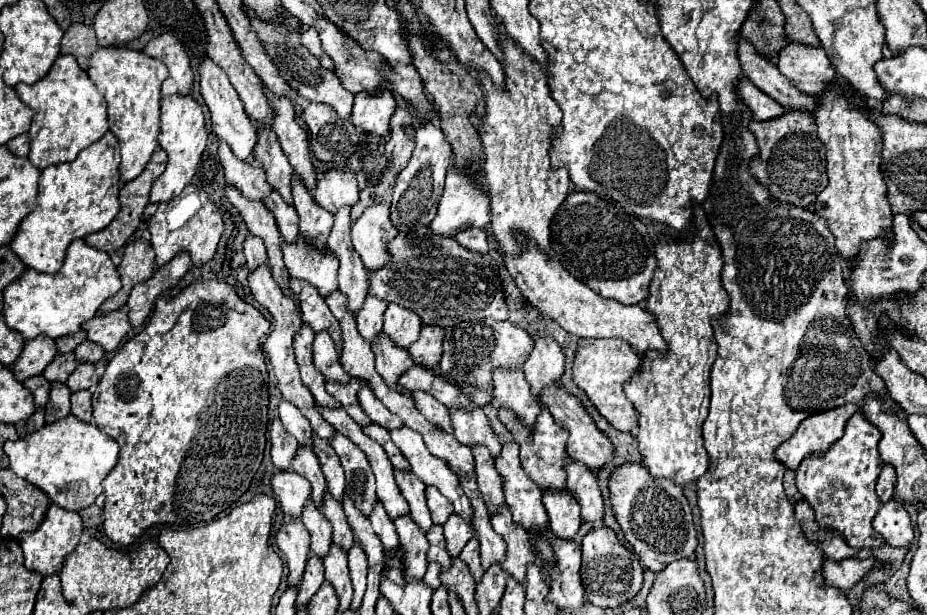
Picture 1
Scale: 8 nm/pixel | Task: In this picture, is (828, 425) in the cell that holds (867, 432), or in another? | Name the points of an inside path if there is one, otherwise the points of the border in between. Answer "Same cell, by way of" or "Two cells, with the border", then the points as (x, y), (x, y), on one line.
Two cells, with the border (795, 470), (806, 459), (806, 456), (822, 455), (825, 451), (828, 451), (828, 448), (844, 435), (846, 422), (851, 418), (851, 415), (859, 411)

